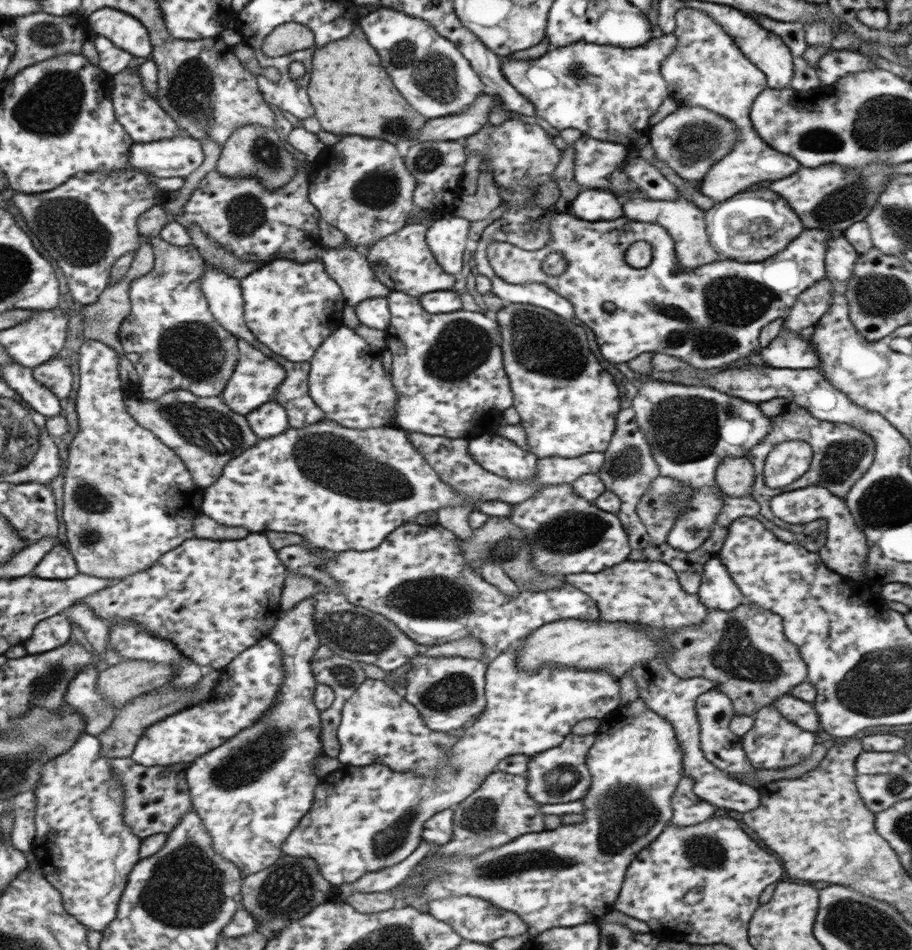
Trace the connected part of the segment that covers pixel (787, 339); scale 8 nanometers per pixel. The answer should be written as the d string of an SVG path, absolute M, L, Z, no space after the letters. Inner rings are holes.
M808 326L795 334L782 328L765 348L759 349L758 358L773 368L817 369L819 359L808 341L812 330Z

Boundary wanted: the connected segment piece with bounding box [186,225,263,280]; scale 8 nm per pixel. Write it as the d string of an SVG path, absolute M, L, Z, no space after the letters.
M197 225L186 228L186 231L188 232L191 246L196 248L204 262L224 272L225 276L229 276L229 278L240 280L263 265L261 261L245 262L237 259L234 254L225 251L221 245L204 235L204 232Z

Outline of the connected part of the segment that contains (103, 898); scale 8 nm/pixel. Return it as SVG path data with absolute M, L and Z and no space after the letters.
M85 732L81 733L73 746L64 752L63 755L52 758L49 763L45 763L43 770L40 772L39 782L36 787L32 789L35 795L35 814L33 817L35 825L35 836L31 841L30 850L28 855L36 863L44 876L49 876L49 880L53 880L53 884L57 884L57 888L61 888L60 896L65 896L65 908L69 908L69 912L73 912L73 916L77 916L77 920L89 930L97 930L99 932L105 930L107 924L115 918L119 897L122 890L127 886L128 875L131 874L132 868L139 862L140 847L143 841L137 838L131 829L123 822L122 819L122 796L123 789L119 781L112 773L111 765L108 763L108 758L100 756L99 754L99 741L96 735L90 735Z

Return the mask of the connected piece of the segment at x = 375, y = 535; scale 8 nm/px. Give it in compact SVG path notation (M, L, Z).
M325 418L308 424L301 428L287 427L277 436L257 439L255 444L246 448L240 455L228 460L222 468L221 474L213 484L204 489L204 500L201 512L207 518L211 518L224 526L241 526L251 533L263 531L291 532L302 536L306 544L311 548L324 549L326 552L339 553L347 550L365 552L376 548L385 540L386 536L397 527L405 523L413 522L417 515L427 512L436 512L439 508L457 508L465 502L463 495L457 495L450 485L440 480L437 473L425 462L425 459L416 451L409 442L408 436L402 429L393 427L368 428L365 430L345 428L340 424Z

